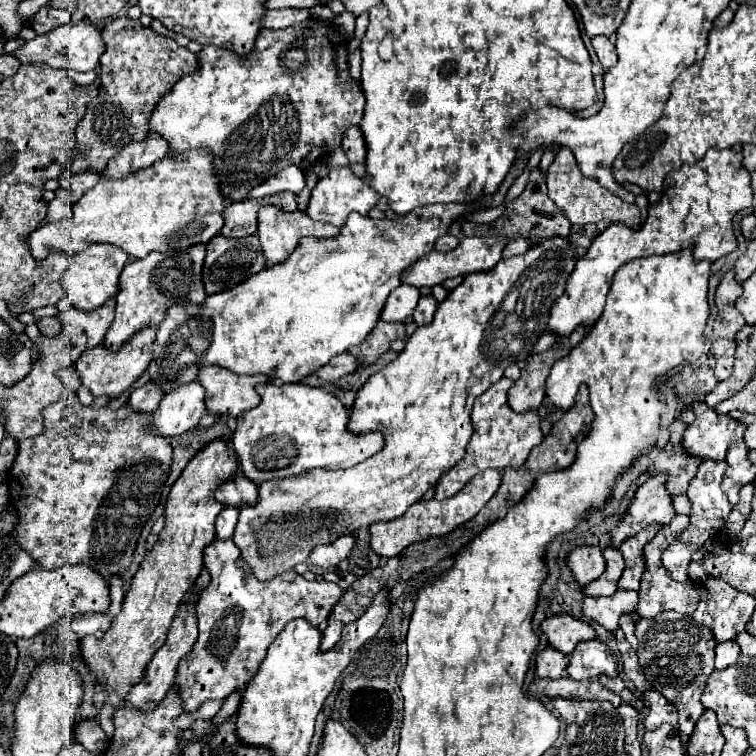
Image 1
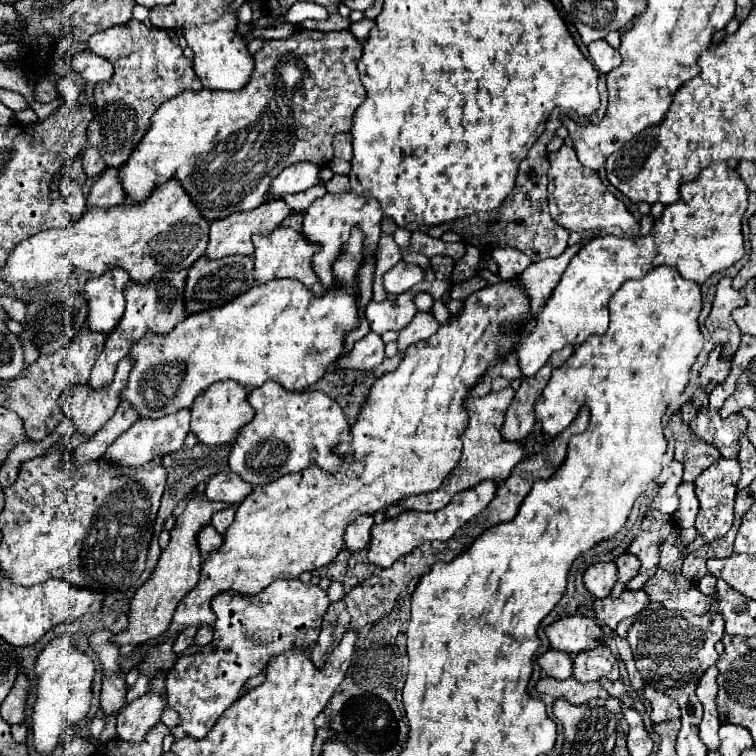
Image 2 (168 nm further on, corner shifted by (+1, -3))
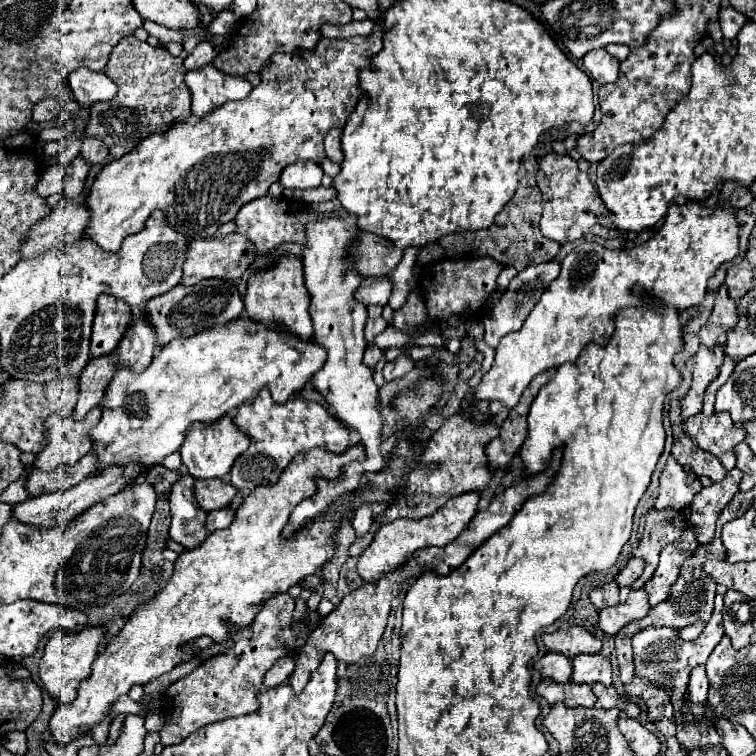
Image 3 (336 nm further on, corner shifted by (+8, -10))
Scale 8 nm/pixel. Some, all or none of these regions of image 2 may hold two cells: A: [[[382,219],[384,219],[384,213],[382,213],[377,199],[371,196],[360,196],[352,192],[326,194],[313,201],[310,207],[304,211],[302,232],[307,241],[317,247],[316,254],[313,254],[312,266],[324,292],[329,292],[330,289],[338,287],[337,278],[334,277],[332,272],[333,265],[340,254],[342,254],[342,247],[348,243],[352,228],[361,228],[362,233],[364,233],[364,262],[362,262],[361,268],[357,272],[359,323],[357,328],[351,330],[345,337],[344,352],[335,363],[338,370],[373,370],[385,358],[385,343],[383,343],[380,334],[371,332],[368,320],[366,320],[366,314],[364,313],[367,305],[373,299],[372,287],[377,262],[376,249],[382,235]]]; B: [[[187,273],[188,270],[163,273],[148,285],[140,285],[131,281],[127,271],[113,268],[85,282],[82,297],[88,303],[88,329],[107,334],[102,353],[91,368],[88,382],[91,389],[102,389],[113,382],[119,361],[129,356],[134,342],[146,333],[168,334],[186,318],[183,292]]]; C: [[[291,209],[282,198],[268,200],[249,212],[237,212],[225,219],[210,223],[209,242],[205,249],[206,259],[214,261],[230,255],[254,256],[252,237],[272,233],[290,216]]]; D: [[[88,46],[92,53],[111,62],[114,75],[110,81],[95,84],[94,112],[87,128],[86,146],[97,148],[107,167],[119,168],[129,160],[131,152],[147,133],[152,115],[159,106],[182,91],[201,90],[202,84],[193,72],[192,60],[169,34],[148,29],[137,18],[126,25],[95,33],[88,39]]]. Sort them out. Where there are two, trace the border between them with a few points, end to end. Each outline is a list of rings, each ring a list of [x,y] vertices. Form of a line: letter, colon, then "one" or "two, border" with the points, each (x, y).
A: two, border (370, 332), (357, 340), (350, 351), (342, 356)
B: two, border (130, 280), (123, 290), (125, 302), (123, 314), (114, 329), (107, 334)
C: one
D: one

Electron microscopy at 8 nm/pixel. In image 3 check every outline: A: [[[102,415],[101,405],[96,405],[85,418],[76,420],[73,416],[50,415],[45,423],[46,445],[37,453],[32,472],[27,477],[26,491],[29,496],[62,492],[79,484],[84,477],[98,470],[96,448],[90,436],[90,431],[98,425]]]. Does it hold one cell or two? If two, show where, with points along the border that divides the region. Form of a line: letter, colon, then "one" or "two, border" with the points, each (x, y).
A: two, border (93, 445), (80, 459), (71, 465), (59, 464), (49, 471), (33, 467)

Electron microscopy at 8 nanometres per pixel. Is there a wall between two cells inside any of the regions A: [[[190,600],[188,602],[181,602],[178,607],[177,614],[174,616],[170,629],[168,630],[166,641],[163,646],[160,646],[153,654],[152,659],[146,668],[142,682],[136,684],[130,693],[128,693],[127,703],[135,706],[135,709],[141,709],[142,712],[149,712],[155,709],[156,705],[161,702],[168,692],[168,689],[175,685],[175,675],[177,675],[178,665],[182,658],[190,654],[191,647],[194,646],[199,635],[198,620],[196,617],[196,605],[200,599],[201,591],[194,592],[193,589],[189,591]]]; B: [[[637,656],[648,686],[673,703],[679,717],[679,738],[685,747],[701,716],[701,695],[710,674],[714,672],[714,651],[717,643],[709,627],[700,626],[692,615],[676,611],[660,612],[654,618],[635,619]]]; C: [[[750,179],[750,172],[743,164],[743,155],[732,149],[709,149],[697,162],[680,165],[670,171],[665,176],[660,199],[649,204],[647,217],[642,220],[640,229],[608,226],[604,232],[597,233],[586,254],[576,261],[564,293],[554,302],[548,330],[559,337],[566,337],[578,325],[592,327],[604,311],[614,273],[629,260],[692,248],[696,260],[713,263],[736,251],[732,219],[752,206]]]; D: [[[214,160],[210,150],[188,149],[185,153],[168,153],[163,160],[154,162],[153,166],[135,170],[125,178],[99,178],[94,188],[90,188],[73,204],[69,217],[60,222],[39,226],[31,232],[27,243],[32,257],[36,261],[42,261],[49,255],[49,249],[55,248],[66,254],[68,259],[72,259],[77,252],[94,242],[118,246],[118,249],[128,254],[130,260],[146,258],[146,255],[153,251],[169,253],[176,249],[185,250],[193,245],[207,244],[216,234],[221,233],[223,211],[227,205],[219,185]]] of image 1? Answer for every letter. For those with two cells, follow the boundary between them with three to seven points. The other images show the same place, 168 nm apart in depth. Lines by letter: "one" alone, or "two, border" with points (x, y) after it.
A: one
B: one
C: one
D: one

